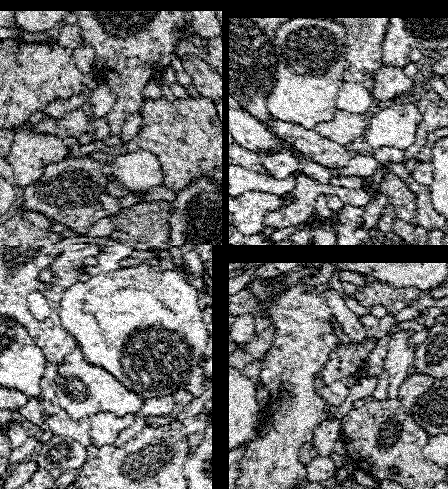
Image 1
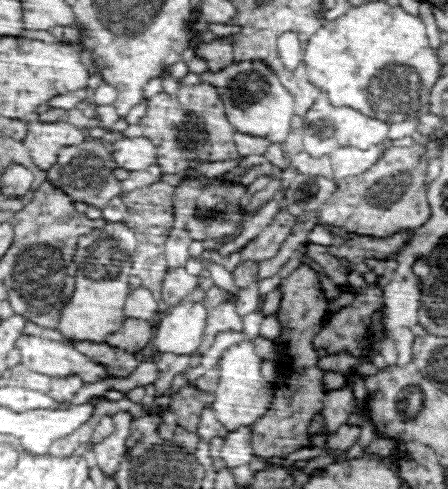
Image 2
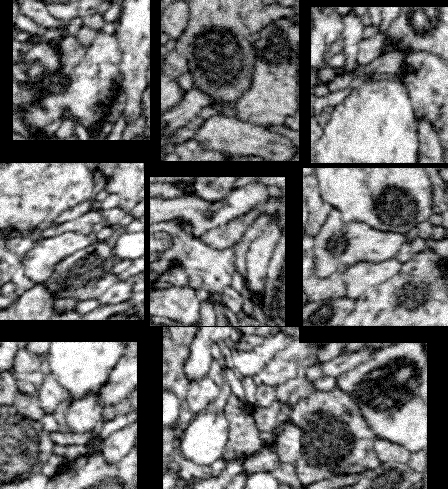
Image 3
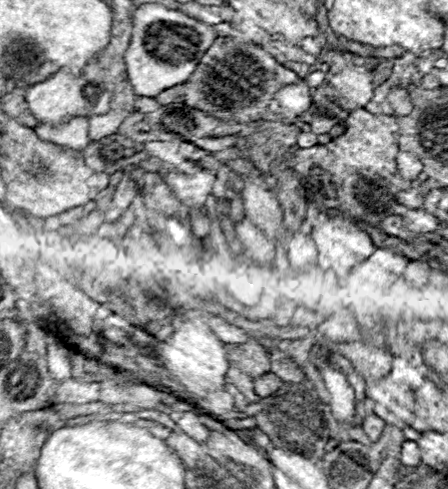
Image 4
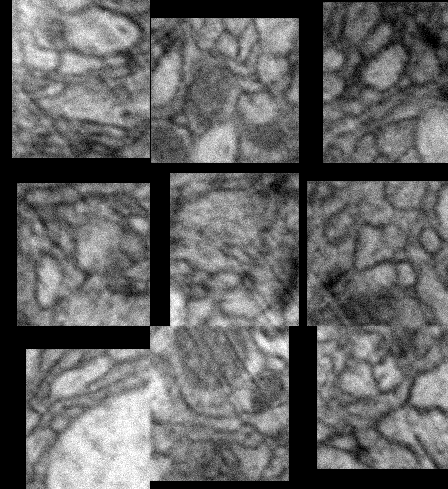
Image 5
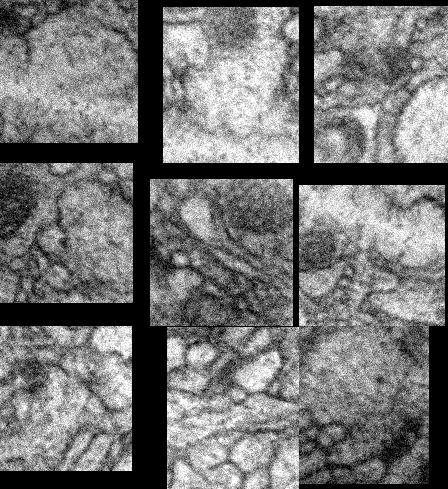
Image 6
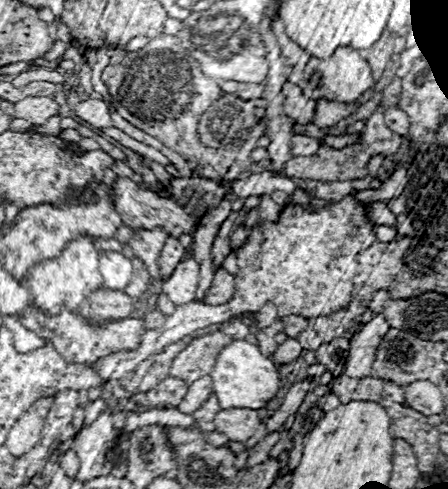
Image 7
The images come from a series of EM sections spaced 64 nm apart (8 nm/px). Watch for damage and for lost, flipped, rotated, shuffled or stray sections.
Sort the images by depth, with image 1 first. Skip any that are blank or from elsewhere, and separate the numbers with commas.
1, 2, 3, 4, 5, 6, 7

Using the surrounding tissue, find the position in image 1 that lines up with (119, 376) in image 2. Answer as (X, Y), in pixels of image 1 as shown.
(332, 166)

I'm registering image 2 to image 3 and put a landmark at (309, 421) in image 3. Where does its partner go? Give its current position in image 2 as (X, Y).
(179, 115)

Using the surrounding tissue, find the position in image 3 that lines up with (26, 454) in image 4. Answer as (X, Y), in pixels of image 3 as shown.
(424, 104)

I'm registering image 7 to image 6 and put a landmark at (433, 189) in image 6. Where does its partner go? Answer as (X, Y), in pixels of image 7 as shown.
(343, 37)

